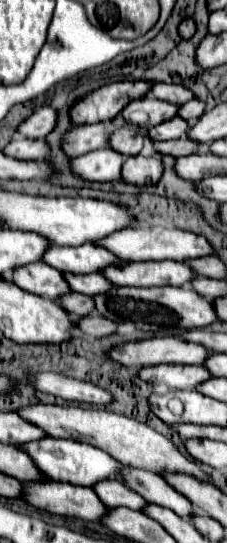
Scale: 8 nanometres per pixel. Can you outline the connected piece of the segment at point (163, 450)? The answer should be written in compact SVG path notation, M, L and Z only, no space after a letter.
M29 405L29 407L21 407L17 409L17 413L25 419L31 421L33 425L39 425L49 437L65 437L65 439L75 439L79 443L87 443L93 445L105 453L109 453L111 457L115 457L115 461L123 461L123 465L131 465L131 467L141 467L153 473L161 473L161 471L169 471L169 473L189 473L193 477L199 477L201 481L211 481L197 463L189 461L185 455L179 453L179 449L165 439L161 433L157 433L155 429L125 417L125 415L117 415L113 411L105 411L105 409L83 409L83 407L61 407L61 405Z

